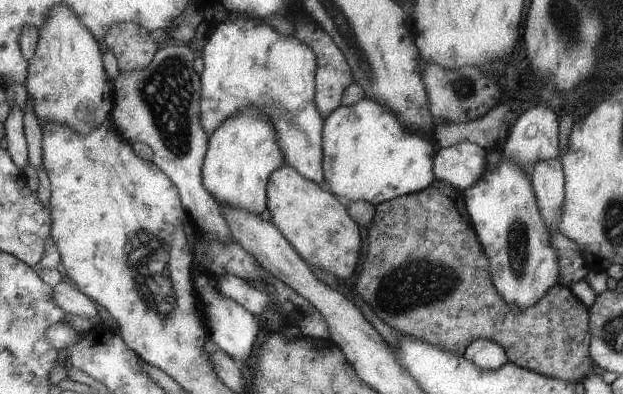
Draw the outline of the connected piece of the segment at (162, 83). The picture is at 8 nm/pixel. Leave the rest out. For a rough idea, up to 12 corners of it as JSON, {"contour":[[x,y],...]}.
{"contour":[[192,47],[118,70],[110,117],[146,144],[204,240],[231,237],[202,181]]}

